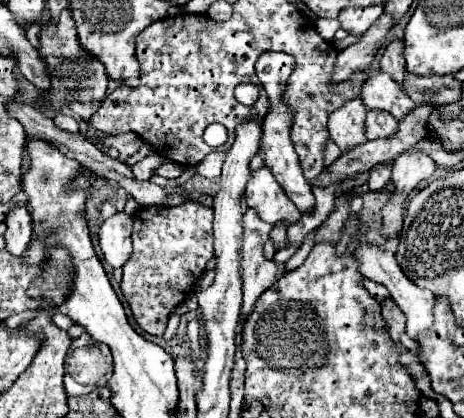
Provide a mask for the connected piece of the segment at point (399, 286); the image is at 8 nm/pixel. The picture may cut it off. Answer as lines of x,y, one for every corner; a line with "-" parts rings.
363,244
359,246
357,254
355,254
361,262
359,266
359,272
365,276
365,278
371,278
375,282
381,282
389,294
393,296
393,300
397,302
397,306
403,310
405,318
407,318
407,336
411,340
417,340
421,336
421,332
427,332
431,328
431,322
433,322
433,308
435,308
435,294
431,294
431,290
421,290
417,288
411,280
405,278
405,274
401,272
393,252
389,250
383,250
381,246
369,246
369,244

